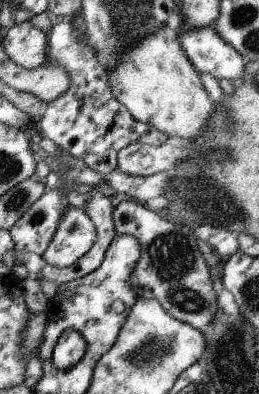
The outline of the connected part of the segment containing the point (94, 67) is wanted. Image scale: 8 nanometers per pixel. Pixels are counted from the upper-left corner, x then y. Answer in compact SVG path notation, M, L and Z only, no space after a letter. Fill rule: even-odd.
M71 19L55 20L49 36L48 63L59 63L69 75L69 89L47 102L38 128L57 148L67 151L68 158L82 159L97 175L107 175L118 167L118 153L130 144L163 145L169 141L155 127L135 121L129 111L111 93L105 66L95 57L93 48L79 43L79 31Z

